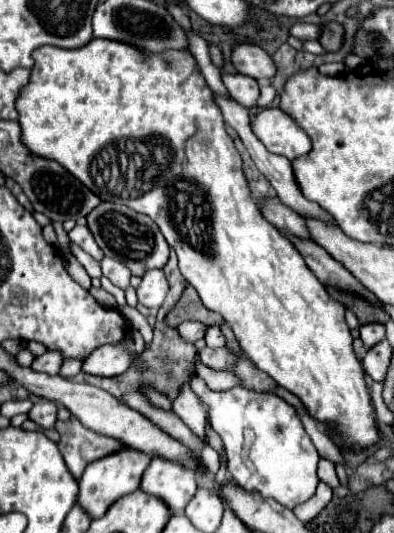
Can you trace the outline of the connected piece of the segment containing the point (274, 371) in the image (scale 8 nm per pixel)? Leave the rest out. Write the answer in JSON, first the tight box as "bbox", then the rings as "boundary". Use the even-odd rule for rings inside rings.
{"bbox":[16,39,378,451],"boundary":[[[92,39],[90,43],[86,43],[84,47],[80,49],[58,49],[54,45],[42,45],[38,49],[32,51],[32,57],[34,57],[34,67],[32,67],[32,75],[30,75],[30,83],[26,85],[26,89],[20,93],[18,101],[16,101],[16,109],[20,113],[20,125],[22,125],[22,141],[26,143],[26,147],[36,153],[36,155],[42,155],[42,157],[50,157],[50,159],[56,159],[58,163],[62,163],[76,179],[80,179],[90,191],[98,191],[94,189],[96,183],[90,175],[90,161],[94,159],[94,155],[106,145],[106,143],[112,143],[116,139],[130,139],[130,137],[136,137],[136,139],[144,139],[144,137],[152,137],[152,135],[162,135],[170,141],[172,149],[174,149],[174,157],[172,157],[172,163],[170,163],[170,169],[162,171],[160,177],[156,179],[152,191],[136,197],[136,199],[106,199],[106,201],[116,201],[116,203],[124,203],[128,205],[130,209],[138,211],[138,213],[144,213],[148,217],[152,217],[162,235],[166,237],[168,245],[176,251],[178,255],[178,261],[180,261],[180,271],[184,275],[184,279],[198,291],[202,303],[210,309],[210,311],[216,311],[220,313],[226,323],[232,327],[238,343],[240,343],[240,349],[244,351],[244,355],[264,373],[268,373],[280,387],[292,391],[304,405],[306,409],[310,411],[310,415],[316,419],[316,421],[334,421],[338,423],[340,427],[340,435],[342,439],[352,445],[356,451],[358,449],[366,449],[366,447],[372,447],[378,439],[378,425],[376,425],[376,415],[374,415],[374,407],[372,407],[372,401],[370,401],[370,393],[368,393],[368,387],[364,383],[364,369],[362,369],[362,363],[358,361],[354,349],[352,349],[352,335],[350,335],[350,329],[344,321],[344,305],[334,301],[328,291],[324,289],[324,285],[314,277],[314,273],[306,267],[304,259],[298,255],[296,247],[288,243],[288,237],[284,237],[270,221],[264,219],[262,211],[260,211],[260,205],[252,199],[252,193],[250,193],[250,187],[248,187],[248,181],[246,181],[246,175],[242,171],[242,157],[240,153],[236,151],[234,147],[234,141],[232,137],[226,133],[226,127],[224,127],[224,119],[222,119],[222,111],[214,99],[214,93],[206,87],[206,79],[202,79],[202,73],[198,71],[198,63],[194,59],[194,55],[186,49],[186,51],[162,51],[162,55],[146,55],[142,49],[138,47],[130,47],[128,43],[118,43],[118,41],[112,41],[112,39]]]}

